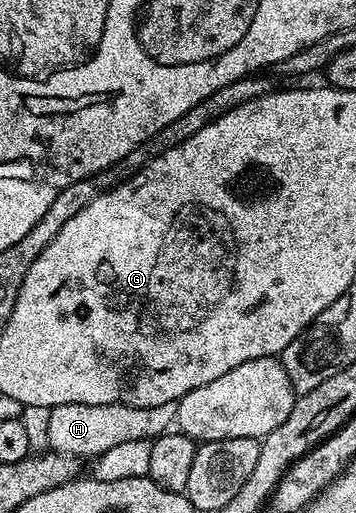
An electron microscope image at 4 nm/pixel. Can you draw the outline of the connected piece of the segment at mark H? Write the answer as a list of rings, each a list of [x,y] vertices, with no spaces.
[[[166,401],[156,406],[112,405],[60,405],[51,408],[46,421],[46,437],[55,454],[71,455],[77,459],[100,456],[115,446],[129,441],[152,441],[168,431],[176,422],[178,401]]]

